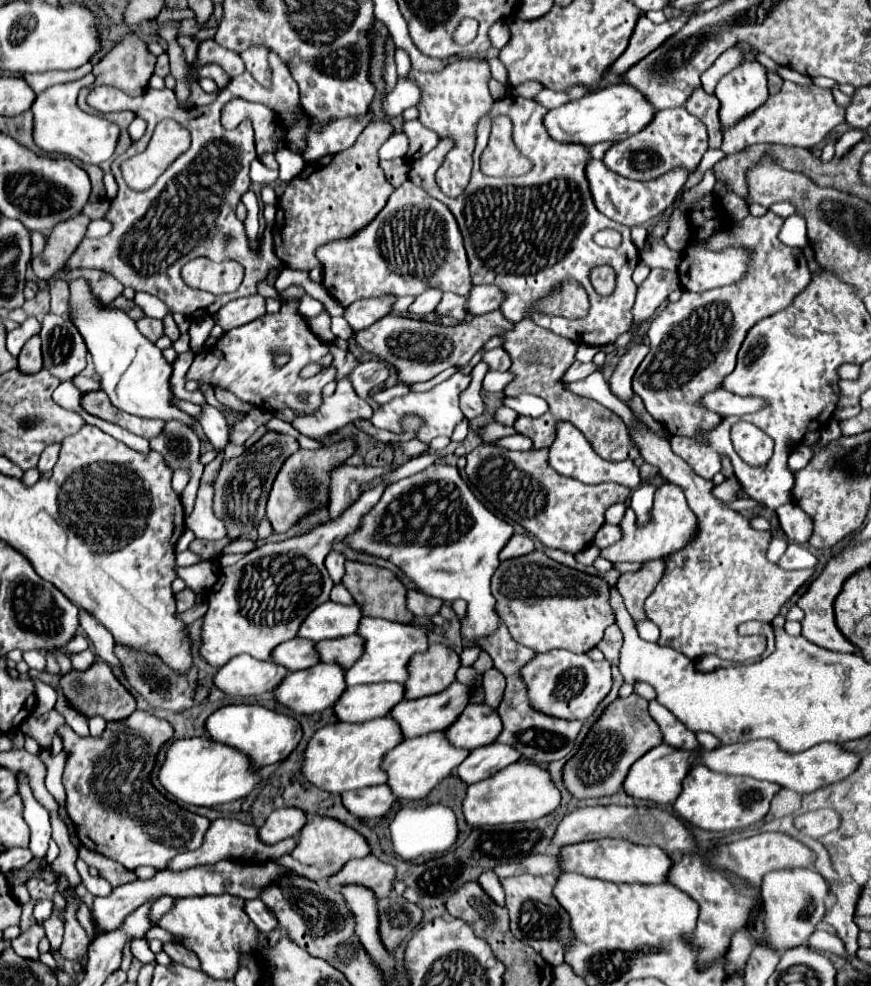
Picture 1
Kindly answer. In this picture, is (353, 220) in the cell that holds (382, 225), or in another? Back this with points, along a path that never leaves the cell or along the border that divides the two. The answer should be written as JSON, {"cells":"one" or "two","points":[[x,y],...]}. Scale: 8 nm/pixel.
{"cells":"two","points":[[343,237],[349,237],[352,233],[358,232],[367,224],[370,224],[370,221],[373,221],[374,217],[377,217],[377,214],[386,206]]}

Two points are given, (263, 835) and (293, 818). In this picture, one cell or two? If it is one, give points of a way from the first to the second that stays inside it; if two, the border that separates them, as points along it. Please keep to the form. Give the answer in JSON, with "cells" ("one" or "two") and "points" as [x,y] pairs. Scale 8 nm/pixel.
{"cells":"one","points":[[289,830]]}

